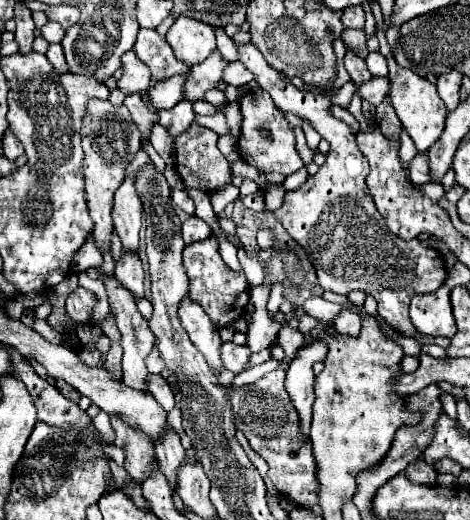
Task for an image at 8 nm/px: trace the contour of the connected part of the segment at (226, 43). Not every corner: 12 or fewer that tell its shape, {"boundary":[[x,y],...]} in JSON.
{"boundary":[[214,27],[216,47],[230,61],[236,61],[236,45],[224,27]]}

